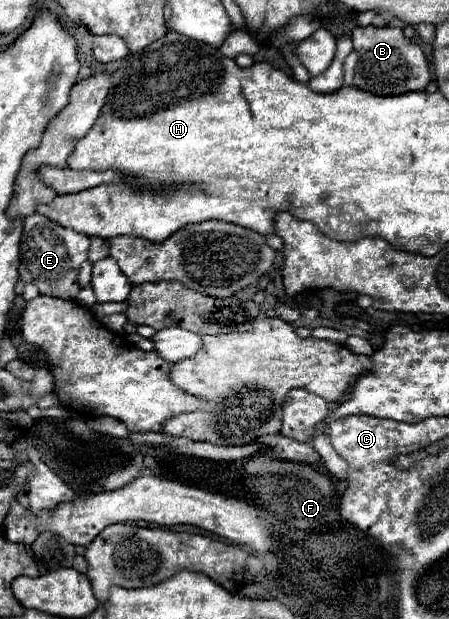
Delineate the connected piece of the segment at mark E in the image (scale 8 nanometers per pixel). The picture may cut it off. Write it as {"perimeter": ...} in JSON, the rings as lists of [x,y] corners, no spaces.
{"perimeter":[[[32,214],[24,220],[24,232],[20,242],[20,280],[38,286],[40,294],[74,300],[80,292],[78,268],[88,258],[90,238],[64,228],[42,214]]]}

